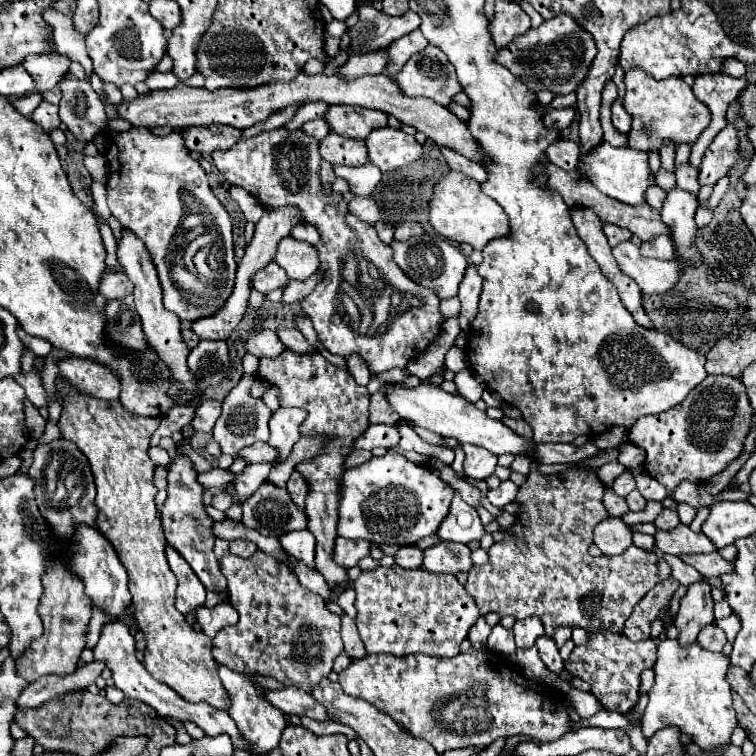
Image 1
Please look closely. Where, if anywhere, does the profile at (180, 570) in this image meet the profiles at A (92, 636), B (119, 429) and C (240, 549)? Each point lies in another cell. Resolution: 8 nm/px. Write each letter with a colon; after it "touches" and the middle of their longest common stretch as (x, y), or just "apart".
A: apart
B: touches (176, 581)
C: apart

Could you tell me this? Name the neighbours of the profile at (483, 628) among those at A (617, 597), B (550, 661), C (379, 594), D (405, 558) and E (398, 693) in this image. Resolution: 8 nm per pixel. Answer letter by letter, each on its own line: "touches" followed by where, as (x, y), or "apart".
A: touches (490, 613)
B: apart
C: touches (471, 626)
D: apart
E: touches (478, 649)

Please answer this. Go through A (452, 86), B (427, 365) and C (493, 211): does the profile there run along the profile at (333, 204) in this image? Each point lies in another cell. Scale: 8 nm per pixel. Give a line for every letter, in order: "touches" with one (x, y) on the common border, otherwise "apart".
A: apart
B: touches (428, 345)
C: apart

